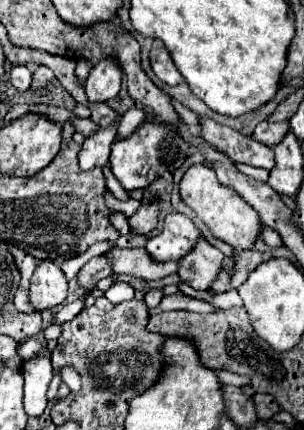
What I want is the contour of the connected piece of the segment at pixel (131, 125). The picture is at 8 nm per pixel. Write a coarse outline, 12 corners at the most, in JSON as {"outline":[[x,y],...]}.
{"outline":[[136,107],[128,109],[118,121],[118,137],[134,133],[146,113]]}

